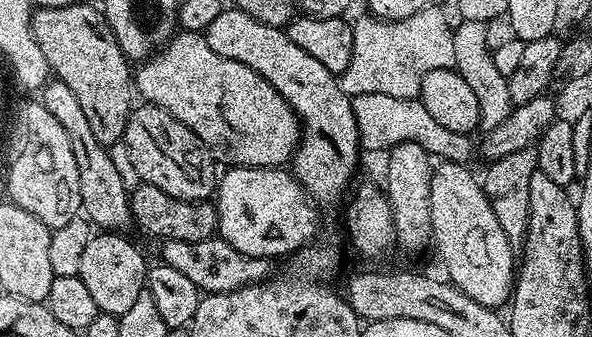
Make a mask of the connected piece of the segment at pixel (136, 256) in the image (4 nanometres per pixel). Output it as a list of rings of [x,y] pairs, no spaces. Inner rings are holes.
[[[113,230],[98,231],[87,242],[83,249],[83,258],[79,262],[77,275],[83,286],[95,297],[98,312],[106,312],[112,316],[127,314],[127,309],[139,298],[141,292],[147,288],[147,263],[145,256],[125,237]]]

